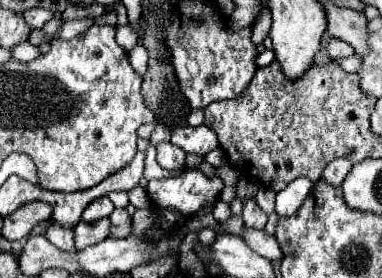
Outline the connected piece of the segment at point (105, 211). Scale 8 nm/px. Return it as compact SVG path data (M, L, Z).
M102 196L94 202L90 202L90 206L86 206L86 210L82 212L82 220L84 222L94 222L98 218L106 218L110 216L114 210L114 204L108 200L108 196Z

